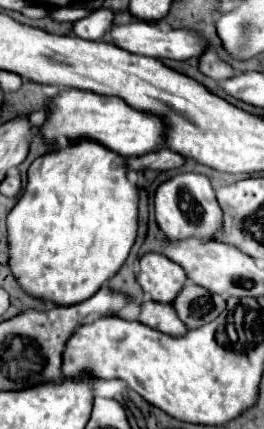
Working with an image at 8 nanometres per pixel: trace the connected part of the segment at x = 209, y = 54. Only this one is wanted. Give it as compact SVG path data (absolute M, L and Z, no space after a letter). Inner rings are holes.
M205 50L199 56L199 72L213 78L213 80L227 80L229 76L235 76L233 68L225 62L219 62L219 58L213 50Z

